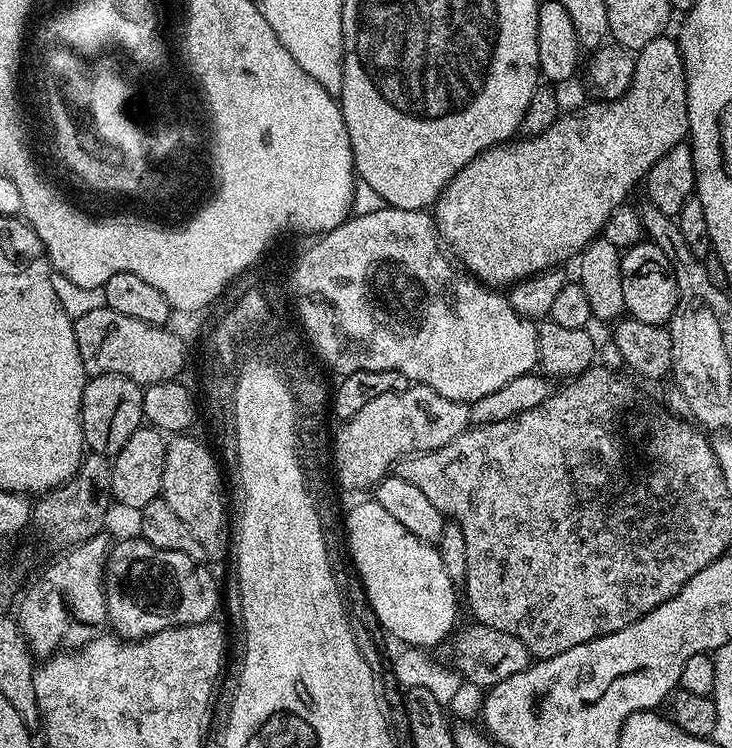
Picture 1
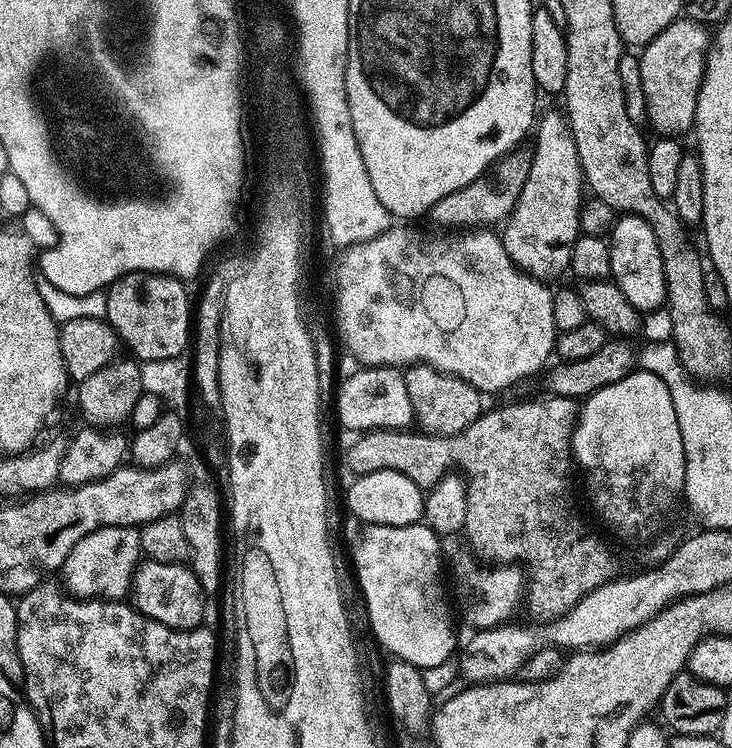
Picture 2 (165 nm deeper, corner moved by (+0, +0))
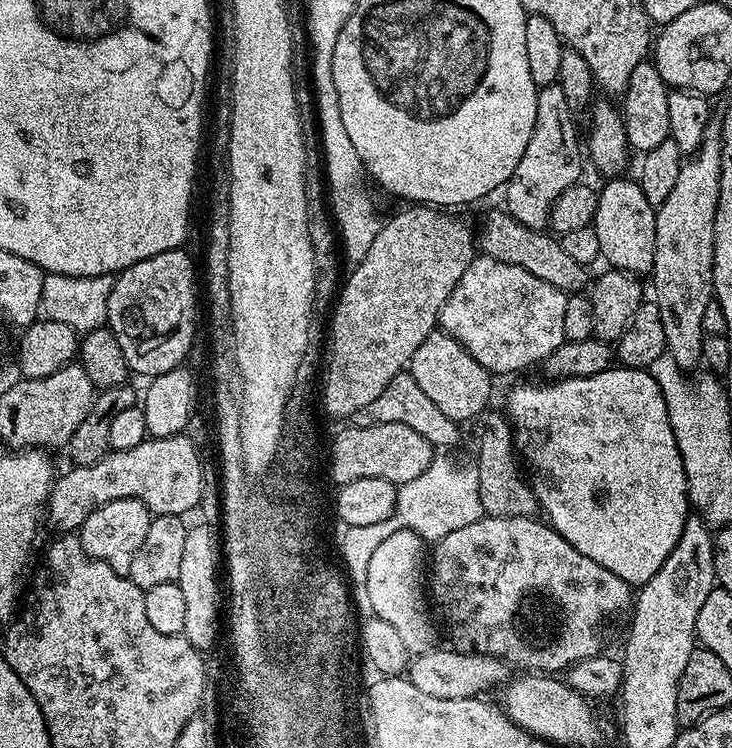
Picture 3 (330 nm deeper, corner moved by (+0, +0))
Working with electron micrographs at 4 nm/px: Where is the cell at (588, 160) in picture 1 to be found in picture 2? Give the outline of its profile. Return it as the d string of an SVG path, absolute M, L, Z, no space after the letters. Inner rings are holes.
M697 20L674 21L658 38L643 45L639 53L642 88L646 90L647 123L657 128L664 138L680 138L696 123L696 107L701 84L709 63L710 32Z

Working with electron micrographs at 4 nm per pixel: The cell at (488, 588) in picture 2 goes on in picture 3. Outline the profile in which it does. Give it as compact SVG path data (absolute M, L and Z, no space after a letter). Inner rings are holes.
M481 515L480 519L470 522L470 526L462 526L458 530L450 530L441 540L435 541L433 550L430 552L430 600L433 605L440 607L440 612L444 615L444 620L448 623L448 632L452 635L451 643L457 649L466 652L485 652L487 656L496 656L499 660L506 661L509 666L516 664L520 670L531 670L536 674L560 674L571 664L576 664L580 660L585 660L591 656L601 655L600 648L600 627L604 624L607 616L612 616L615 612L620 612L624 607L629 607L633 599L633 589L618 574L610 574L606 566L598 566L594 558L586 558L566 542L547 523L530 516L490 516Z

